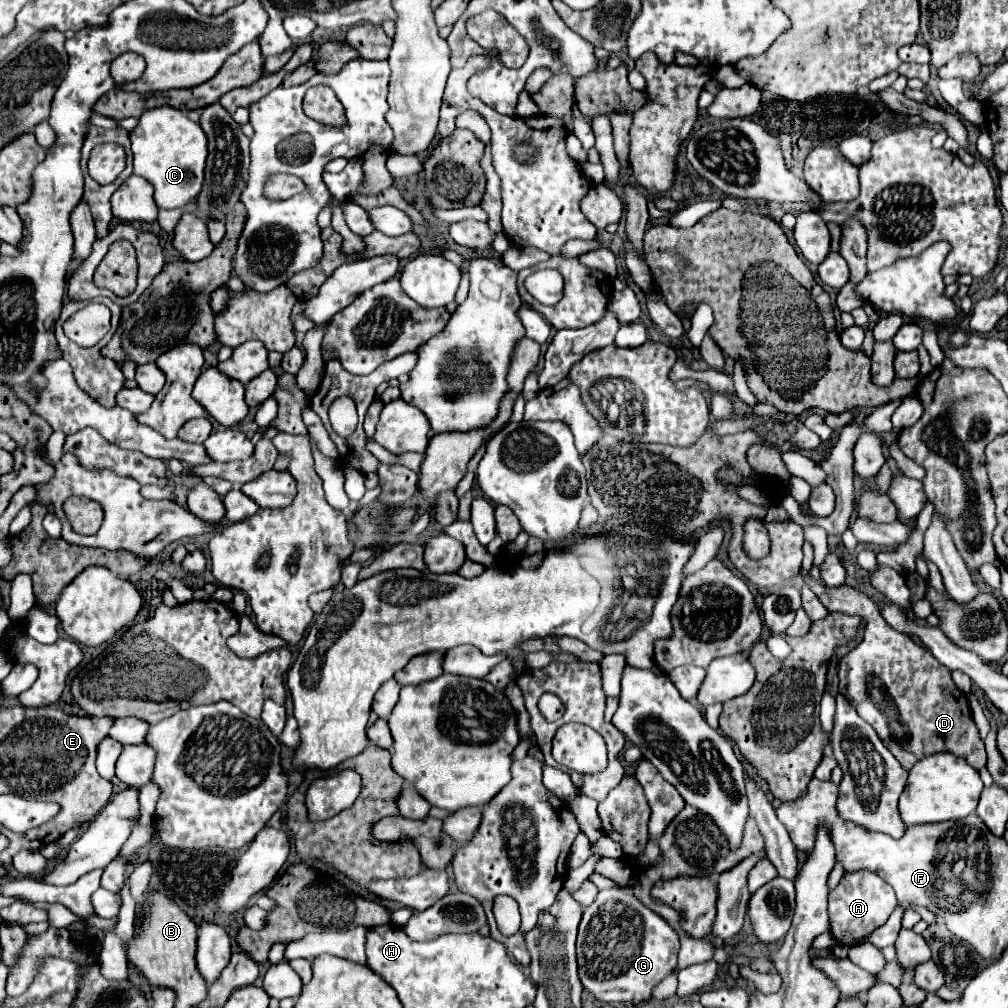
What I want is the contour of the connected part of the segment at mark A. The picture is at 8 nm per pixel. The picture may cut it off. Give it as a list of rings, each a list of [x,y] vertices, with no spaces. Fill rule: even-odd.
[[[856,871],[856,873],[844,873],[838,887],[830,893],[828,905],[830,905],[828,907],[830,931],[834,939],[840,945],[854,945],[890,917],[890,913],[898,905],[898,899],[894,895],[894,889],[886,881],[882,881],[876,873]]]

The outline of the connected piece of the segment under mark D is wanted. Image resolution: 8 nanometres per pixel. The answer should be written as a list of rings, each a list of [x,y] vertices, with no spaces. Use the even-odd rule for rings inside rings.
[[[807,541],[803,554],[802,577],[824,607],[828,611],[860,615],[864,621],[864,639],[840,659],[840,693],[850,699],[860,717],[876,729],[878,737],[892,749],[902,767],[912,769],[916,761],[938,751],[950,751],[964,757],[976,771],[986,767],[984,741],[972,719],[968,697],[954,685],[950,669],[944,669],[944,665],[914,639],[888,627],[874,601],[860,589],[850,585],[838,589],[826,587],[822,581],[810,581],[808,573],[812,569],[814,552]]]

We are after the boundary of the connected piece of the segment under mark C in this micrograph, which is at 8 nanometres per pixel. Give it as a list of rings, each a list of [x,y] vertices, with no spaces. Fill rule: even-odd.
[[[156,107],[146,111],[130,133],[134,153],[134,173],[154,187],[154,201],[160,209],[176,209],[194,201],[204,183],[206,135],[202,127],[186,117],[186,111],[174,107]]]

